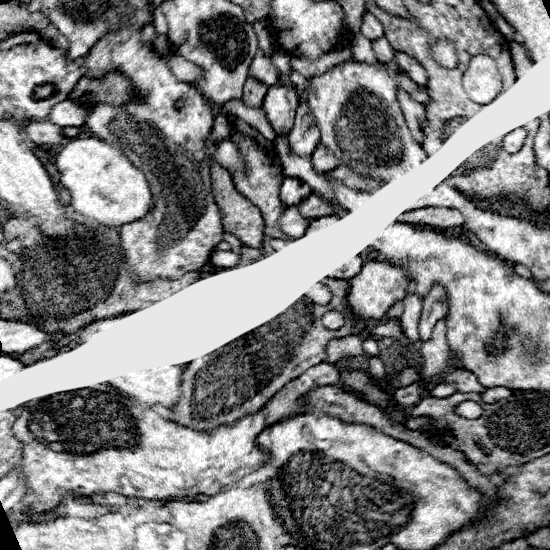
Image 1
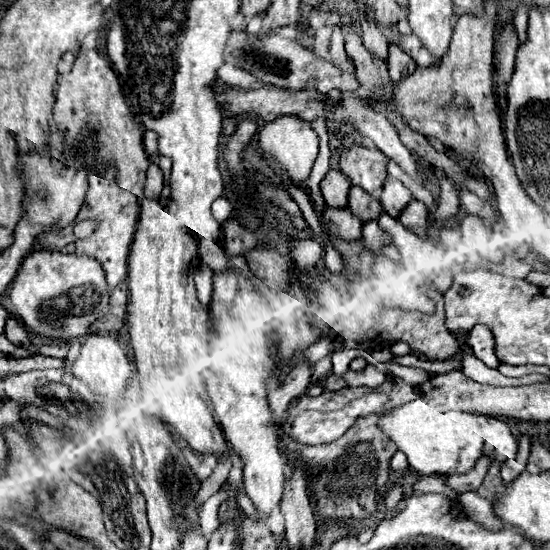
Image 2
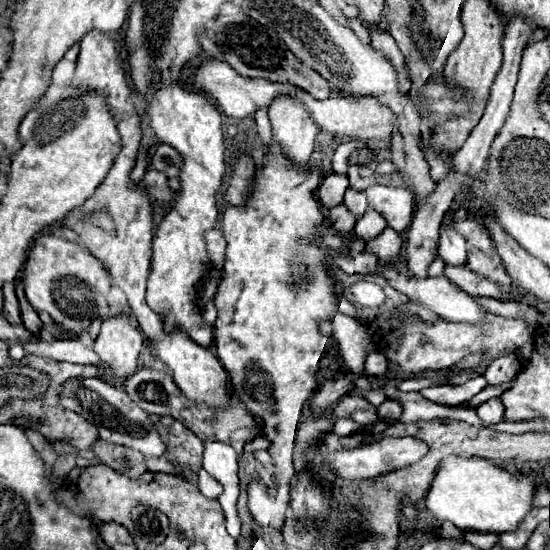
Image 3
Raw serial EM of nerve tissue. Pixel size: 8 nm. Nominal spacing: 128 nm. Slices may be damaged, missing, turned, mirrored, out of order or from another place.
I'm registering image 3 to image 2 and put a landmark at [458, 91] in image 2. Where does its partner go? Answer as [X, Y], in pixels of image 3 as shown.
[446, 130]

